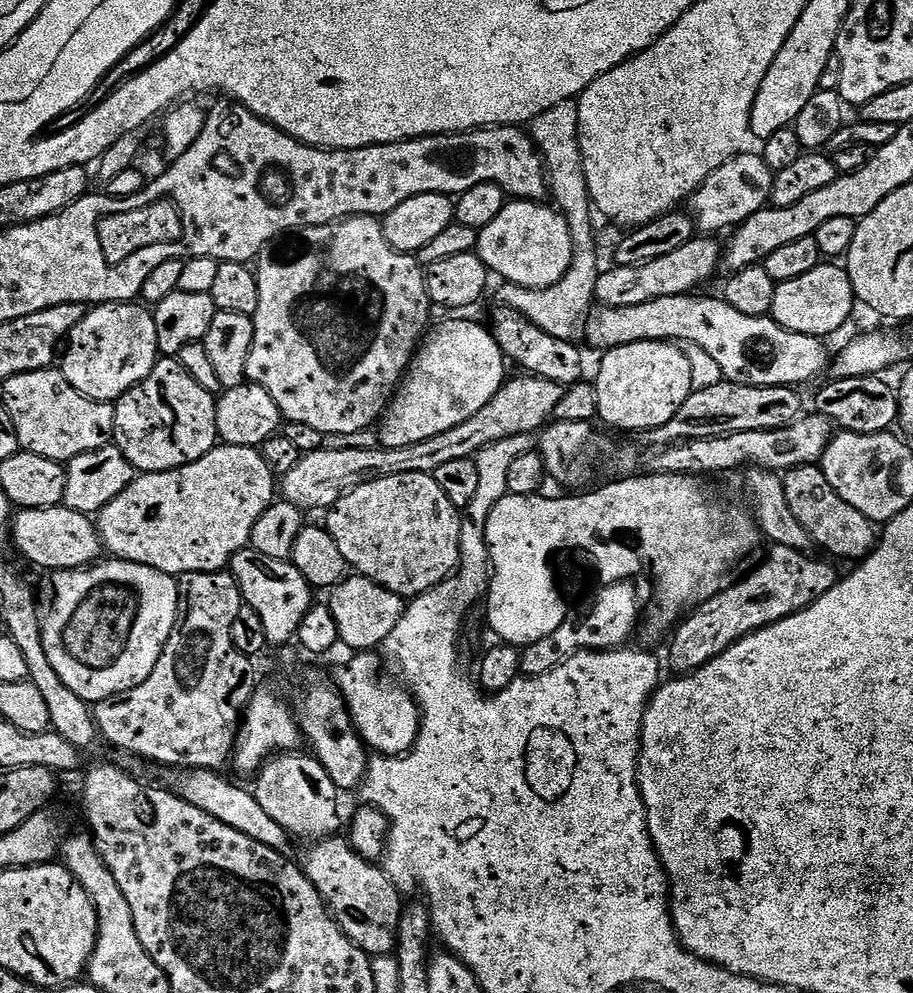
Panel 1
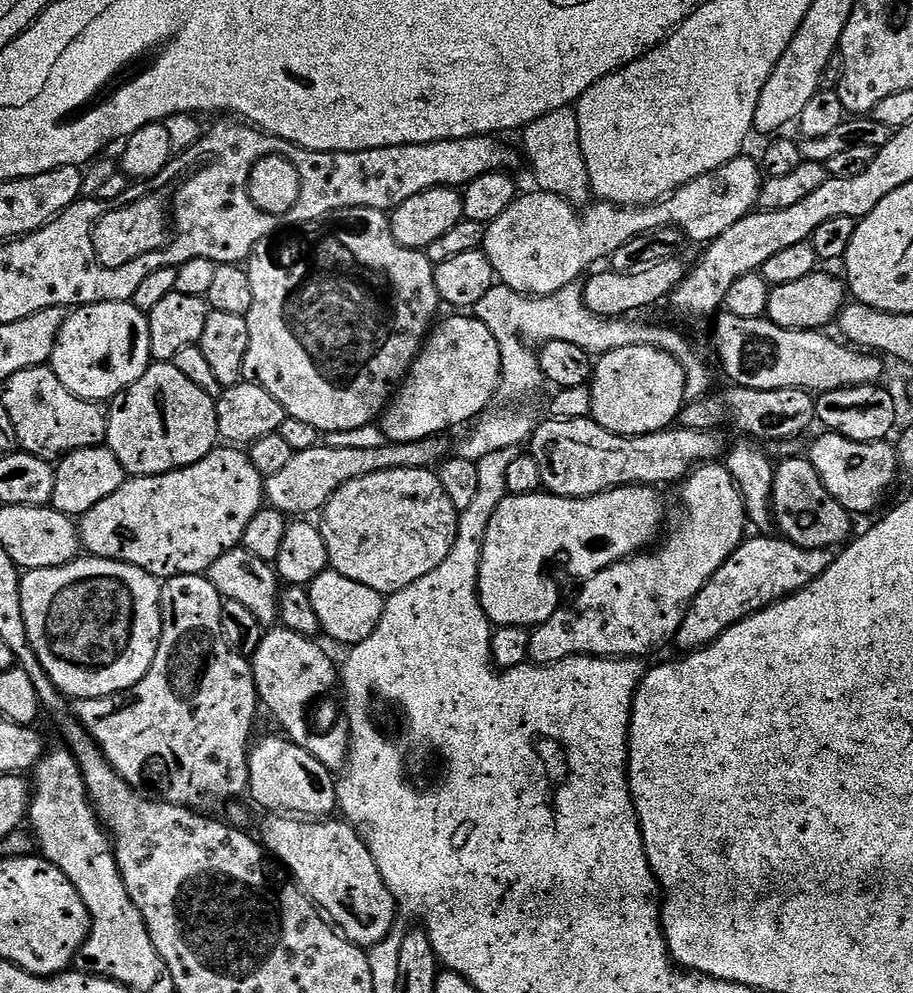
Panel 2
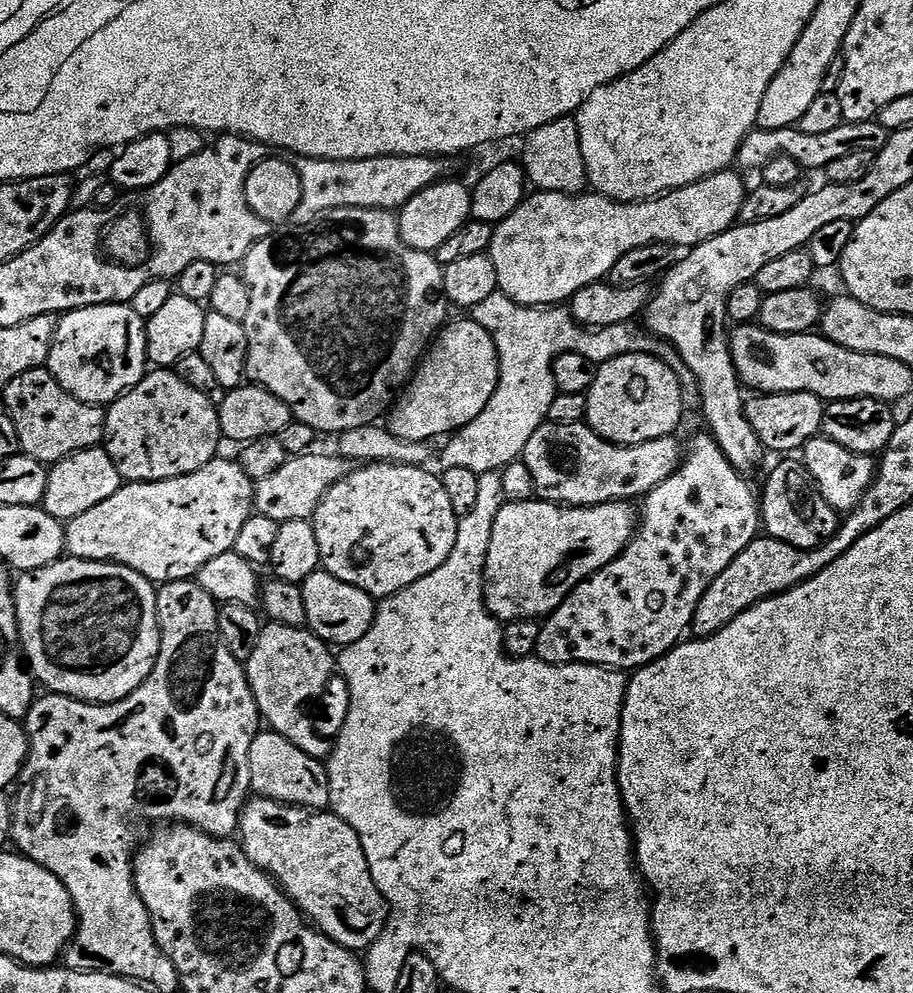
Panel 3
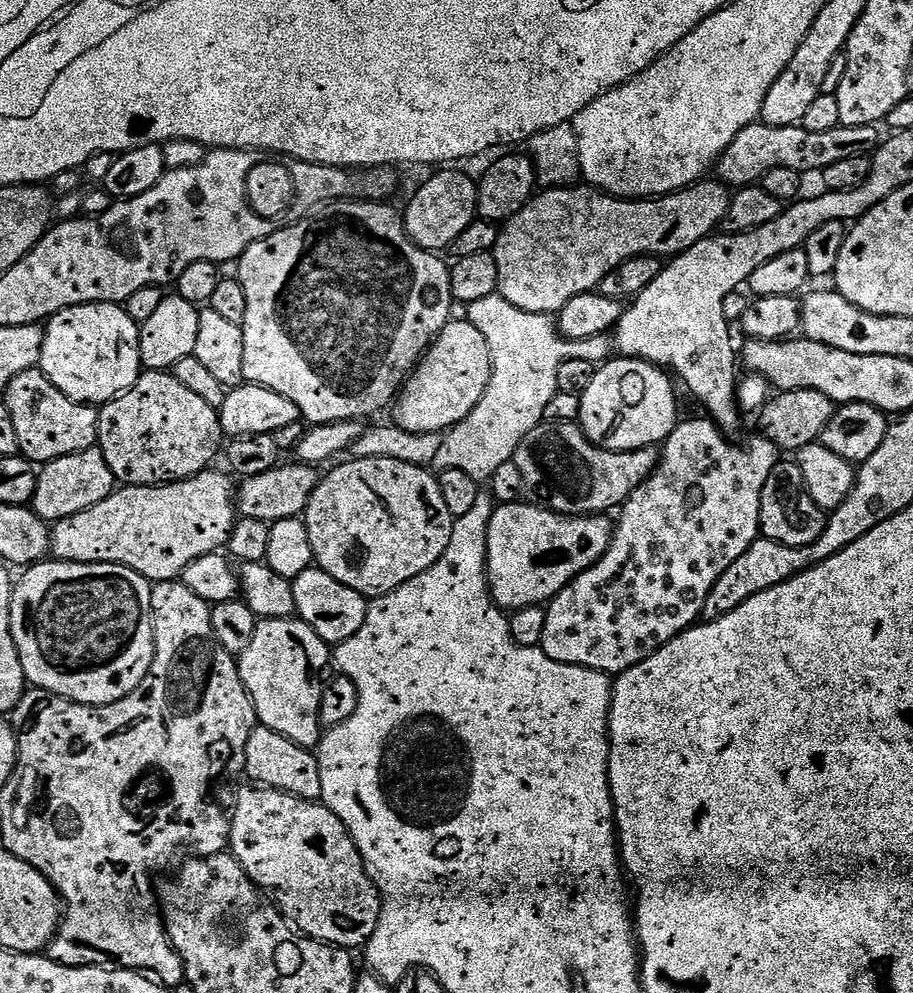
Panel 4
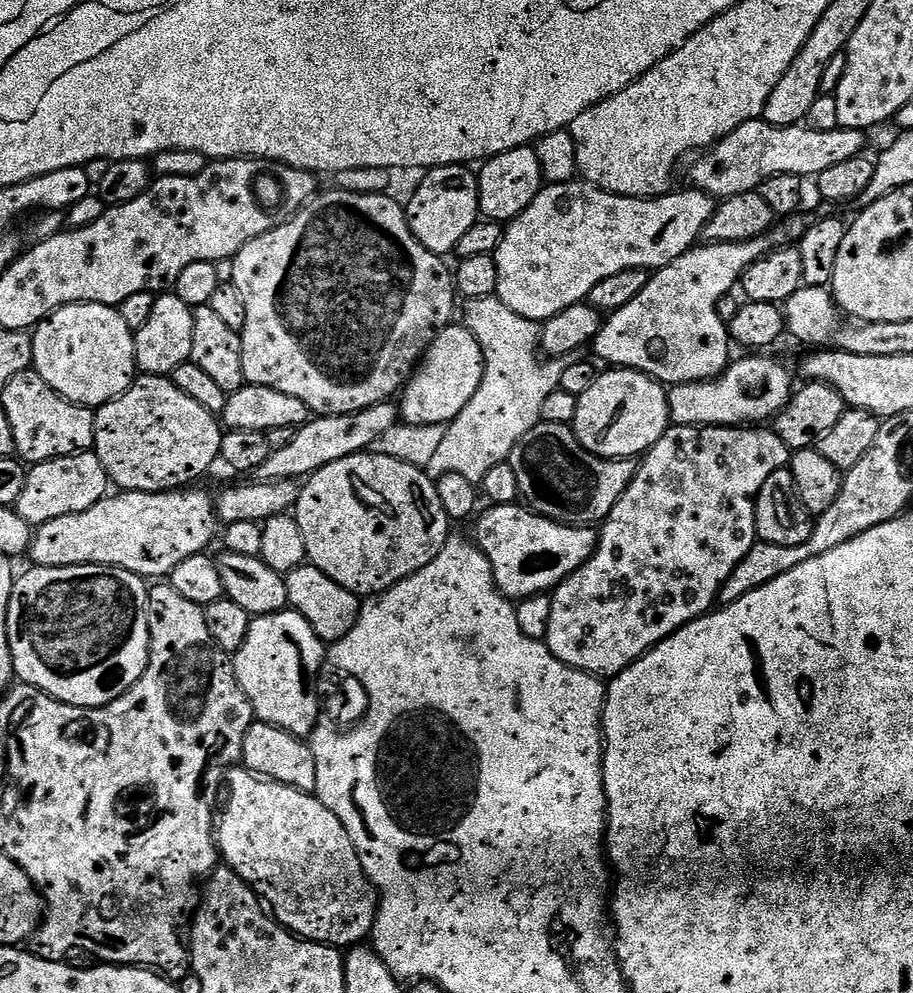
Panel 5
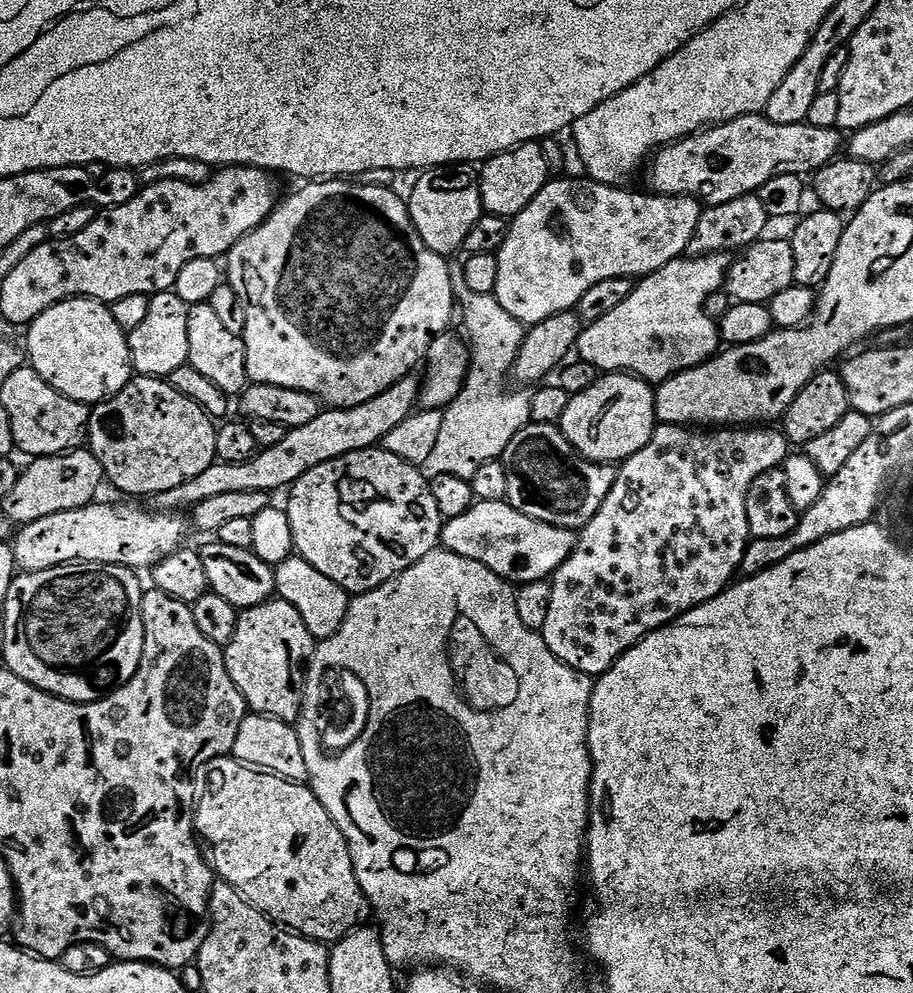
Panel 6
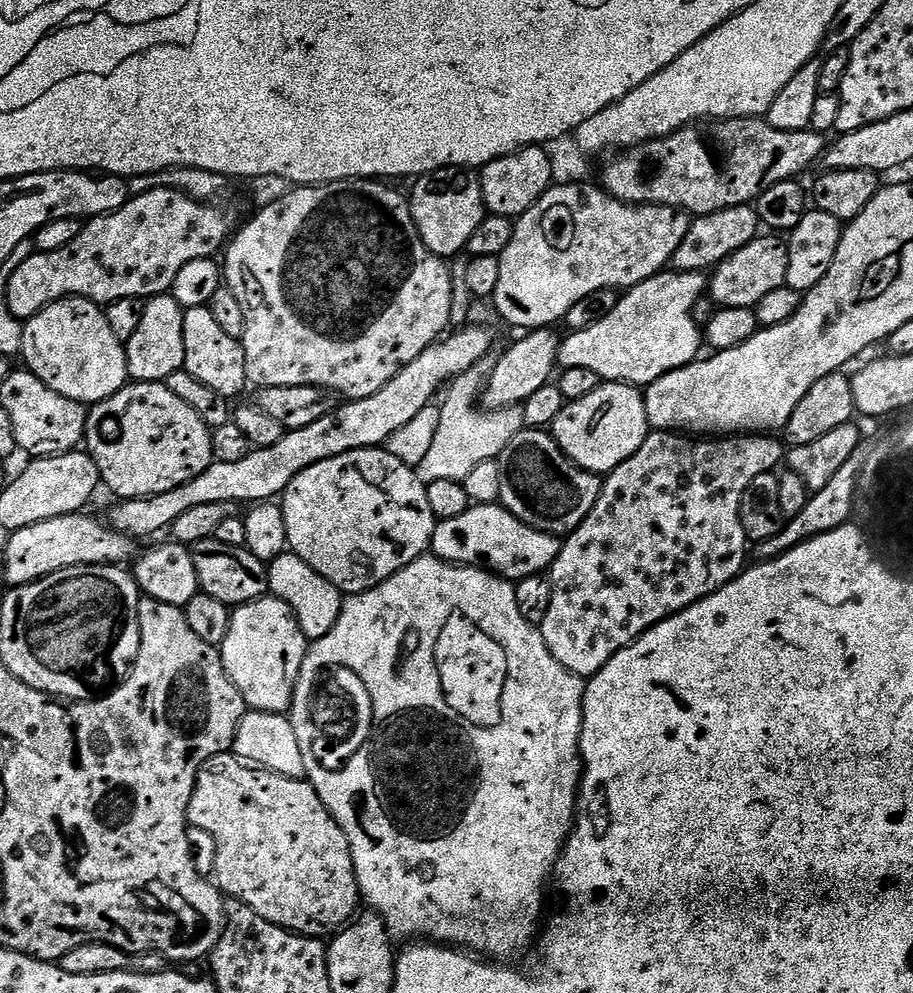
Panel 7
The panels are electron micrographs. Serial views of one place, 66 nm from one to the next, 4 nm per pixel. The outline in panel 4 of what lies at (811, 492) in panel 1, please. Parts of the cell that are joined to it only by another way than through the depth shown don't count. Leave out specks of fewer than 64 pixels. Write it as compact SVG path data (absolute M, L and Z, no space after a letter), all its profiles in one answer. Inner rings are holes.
M794 462L776 464L774 470L770 470L770 478L766 478L766 486L762 486L760 531L763 539L773 540L791 548L801 548L814 543L826 525L828 525L828 516L804 489L800 467Z

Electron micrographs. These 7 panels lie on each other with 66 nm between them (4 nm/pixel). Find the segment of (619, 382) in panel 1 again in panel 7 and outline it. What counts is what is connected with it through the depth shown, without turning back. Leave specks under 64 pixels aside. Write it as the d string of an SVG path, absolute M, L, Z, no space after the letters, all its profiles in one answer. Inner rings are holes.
M602 382L586 398L565 403L564 409L550 425L550 435L558 447L587 472L607 474L613 472L626 458L642 446L650 425L646 418L644 392L631 384Z

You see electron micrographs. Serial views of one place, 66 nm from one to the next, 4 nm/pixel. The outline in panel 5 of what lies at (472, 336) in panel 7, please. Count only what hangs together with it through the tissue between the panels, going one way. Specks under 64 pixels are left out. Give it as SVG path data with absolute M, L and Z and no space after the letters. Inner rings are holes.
M392 402L370 406L354 414L316 416L309 419L307 424L300 425L296 429L294 438L286 446L273 451L270 458L262 462L258 473L259 479L299 481L301 478L307 478L313 472L322 470L322 466L330 466L330 462L338 462L338 458L369 451L372 443L396 423L398 423L398 408Z

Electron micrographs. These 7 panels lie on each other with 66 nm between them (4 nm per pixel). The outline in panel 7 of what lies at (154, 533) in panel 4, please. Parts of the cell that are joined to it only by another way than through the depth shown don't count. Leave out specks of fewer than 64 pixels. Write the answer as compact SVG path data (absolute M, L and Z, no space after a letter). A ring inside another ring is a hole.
M73 514L70 516L59 516L42 522L34 522L34 526L19 528L7 538L8 545L4 548L4 580L5 585L19 586L32 584L44 576L54 574L58 570L77 568L79 564L115 564L123 565L123 560L131 561L134 556L132 552L133 537L124 536L121 532L115 532L111 526L106 526L103 519L95 520L89 514Z

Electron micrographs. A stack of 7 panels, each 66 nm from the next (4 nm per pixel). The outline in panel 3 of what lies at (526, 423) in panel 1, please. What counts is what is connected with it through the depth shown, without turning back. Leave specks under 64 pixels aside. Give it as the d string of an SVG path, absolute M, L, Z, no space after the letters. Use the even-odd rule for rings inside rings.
M309 450L304 455L293 455L275 474L255 481L256 489L252 503L255 515L274 518L274 522L279 524L311 520L324 495L350 471L349 461L343 456L323 456L316 451Z

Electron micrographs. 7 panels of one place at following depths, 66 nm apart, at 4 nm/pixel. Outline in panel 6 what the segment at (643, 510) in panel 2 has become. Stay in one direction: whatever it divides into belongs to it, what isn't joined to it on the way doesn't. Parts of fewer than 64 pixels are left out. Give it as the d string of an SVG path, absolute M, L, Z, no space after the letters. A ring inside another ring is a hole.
M507 500L479 501L466 510L466 514L458 514L458 518L453 520L444 520L440 530L440 544L447 552L482 562L482 566L513 586L555 576L562 562L570 558L576 538L577 533L571 528L550 526L546 522L526 518L526 514L518 514L518 510L514 510Z

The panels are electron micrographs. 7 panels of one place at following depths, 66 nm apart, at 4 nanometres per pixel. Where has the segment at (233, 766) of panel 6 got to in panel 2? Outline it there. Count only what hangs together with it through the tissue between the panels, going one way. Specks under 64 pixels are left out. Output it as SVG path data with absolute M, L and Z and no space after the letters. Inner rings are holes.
M272 814L267 819L262 835L265 849L283 865L341 936L367 950L392 933L392 923L398 920L396 900L386 882L382 882L382 874L378 874L367 839L353 825L340 818L313 822L288 814Z

